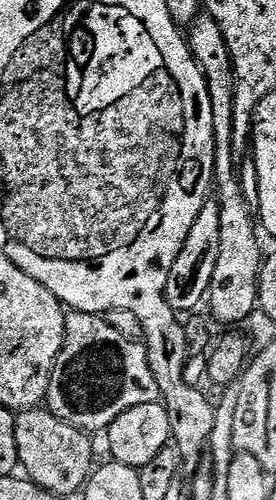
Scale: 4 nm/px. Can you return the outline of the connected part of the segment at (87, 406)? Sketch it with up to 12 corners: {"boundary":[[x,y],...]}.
{"boundary":[[67,312],[45,408],[83,431],[160,397],[144,345]]}

